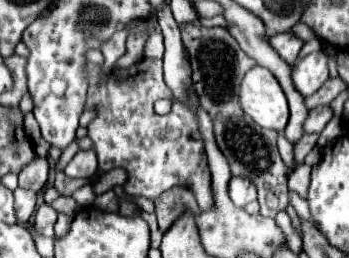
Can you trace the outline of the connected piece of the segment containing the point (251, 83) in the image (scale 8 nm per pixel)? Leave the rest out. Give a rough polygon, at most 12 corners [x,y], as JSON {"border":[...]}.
{"border":[[263,66],[239,90],[241,108],[259,126],[283,132],[287,98]]}

